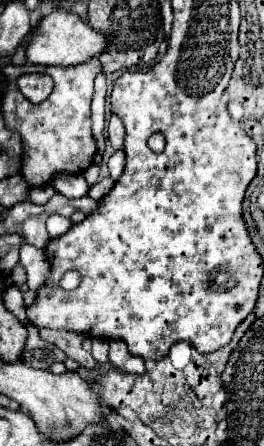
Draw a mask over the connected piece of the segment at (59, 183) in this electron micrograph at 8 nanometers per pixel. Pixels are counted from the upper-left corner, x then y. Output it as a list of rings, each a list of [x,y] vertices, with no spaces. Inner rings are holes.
[[[66,173],[56,175],[56,177],[50,181],[50,185],[52,185],[58,193],[62,193],[64,197],[68,197],[68,199],[84,197],[84,195],[88,193],[88,183],[86,183],[86,179],[84,179],[82,173],[78,173],[78,175],[66,175]]]

